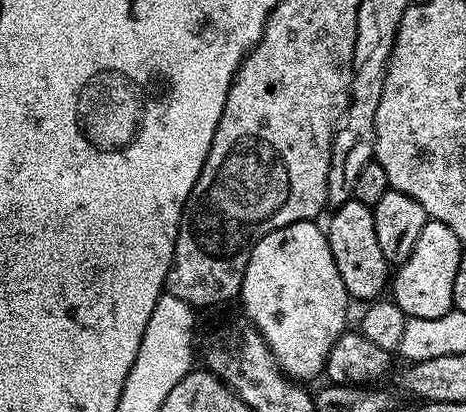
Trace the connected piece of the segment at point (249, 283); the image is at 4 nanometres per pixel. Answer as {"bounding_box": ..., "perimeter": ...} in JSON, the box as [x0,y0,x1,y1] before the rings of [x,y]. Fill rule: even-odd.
{"bounding_box":[238,221,350,384],"perimeter":[[[315,221],[295,222],[294,224],[286,224],[266,236],[262,236],[262,240],[258,240],[258,244],[254,244],[254,248],[250,252],[250,260],[246,264],[246,272],[244,273],[244,279],[240,285],[238,295],[239,301],[244,301],[245,311],[243,310],[243,313],[253,326],[257,326],[260,329],[260,335],[266,340],[270,352],[276,358],[276,363],[280,365],[281,372],[301,384],[308,384],[311,378],[321,377],[324,374],[324,366],[328,363],[330,348],[334,348],[334,344],[346,332],[347,326],[344,325],[348,322],[348,302],[350,303],[348,289],[346,284],[342,284],[342,276],[338,272],[338,264],[334,264],[334,256],[330,252],[327,233],[321,227],[319,230],[316,225]]]}

